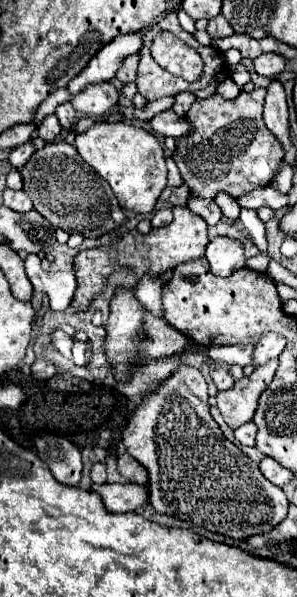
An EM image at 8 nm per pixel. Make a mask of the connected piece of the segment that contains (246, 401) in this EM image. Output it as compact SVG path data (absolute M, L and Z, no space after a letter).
M272 358L270 364L258 366L250 374L250 378L242 378L234 384L234 388L216 394L218 410L224 418L224 422L232 430L236 430L238 426L252 420L254 410L258 406L258 398L270 386L276 368L278 368L278 358Z

